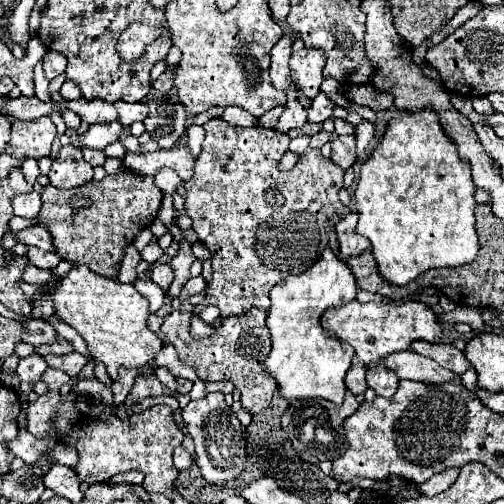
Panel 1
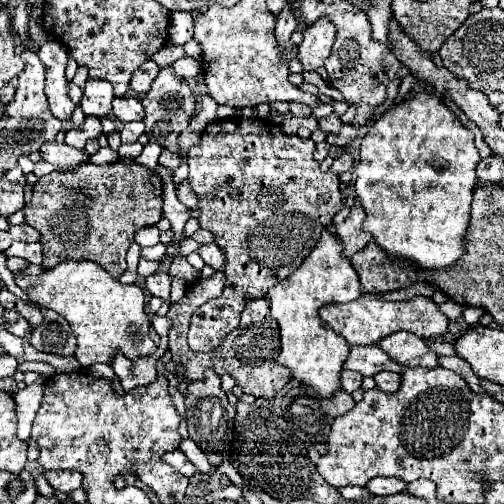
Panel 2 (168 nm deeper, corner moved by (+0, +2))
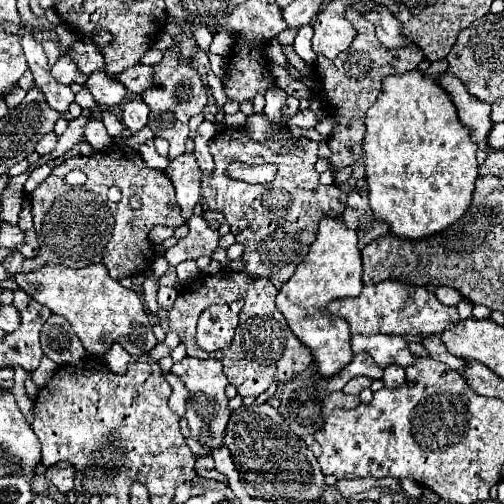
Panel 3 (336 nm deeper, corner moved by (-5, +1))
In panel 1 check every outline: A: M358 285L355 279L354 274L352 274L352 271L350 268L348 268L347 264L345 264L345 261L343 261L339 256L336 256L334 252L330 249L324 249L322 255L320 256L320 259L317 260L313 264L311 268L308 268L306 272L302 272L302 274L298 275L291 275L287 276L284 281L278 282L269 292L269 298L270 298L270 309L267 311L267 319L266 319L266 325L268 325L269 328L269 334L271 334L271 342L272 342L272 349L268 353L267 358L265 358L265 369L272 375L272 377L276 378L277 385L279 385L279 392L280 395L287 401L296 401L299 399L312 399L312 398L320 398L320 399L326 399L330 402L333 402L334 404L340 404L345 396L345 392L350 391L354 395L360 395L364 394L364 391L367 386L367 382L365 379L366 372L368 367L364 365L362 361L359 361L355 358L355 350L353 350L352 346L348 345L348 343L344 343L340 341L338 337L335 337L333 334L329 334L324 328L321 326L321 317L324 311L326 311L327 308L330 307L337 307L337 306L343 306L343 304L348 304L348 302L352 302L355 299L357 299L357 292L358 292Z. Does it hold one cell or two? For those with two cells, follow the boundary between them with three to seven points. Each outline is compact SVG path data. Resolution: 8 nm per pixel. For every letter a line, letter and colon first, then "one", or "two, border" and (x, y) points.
A: two, border (354, 357), (344, 374), (344, 384), (347, 390)

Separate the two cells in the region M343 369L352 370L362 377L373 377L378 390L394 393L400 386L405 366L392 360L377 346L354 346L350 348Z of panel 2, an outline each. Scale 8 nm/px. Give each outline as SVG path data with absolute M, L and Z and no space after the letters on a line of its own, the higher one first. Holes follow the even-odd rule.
M354 346L350 348L350 355L344 362L343 369L352 370L362 377L374 377L380 372L397 372L402 374L405 366L392 360L377 346Z
M380 372L374 375L376 388L383 390L383 392L394 393L398 390L401 381L401 375L397 372Z

